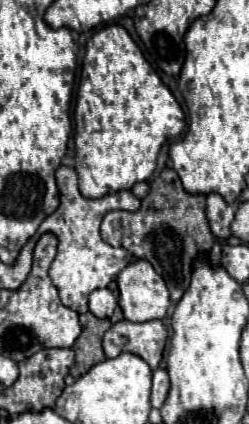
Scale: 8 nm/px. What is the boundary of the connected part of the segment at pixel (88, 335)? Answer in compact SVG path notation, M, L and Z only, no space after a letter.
M91 312L81 314L81 326L83 332L77 338L77 342L73 344L73 352L75 352L75 366L73 372L75 376L83 376L85 372L89 372L95 364L105 360L103 348L101 348L101 340L103 334L111 328L111 322L105 318L95 318Z

